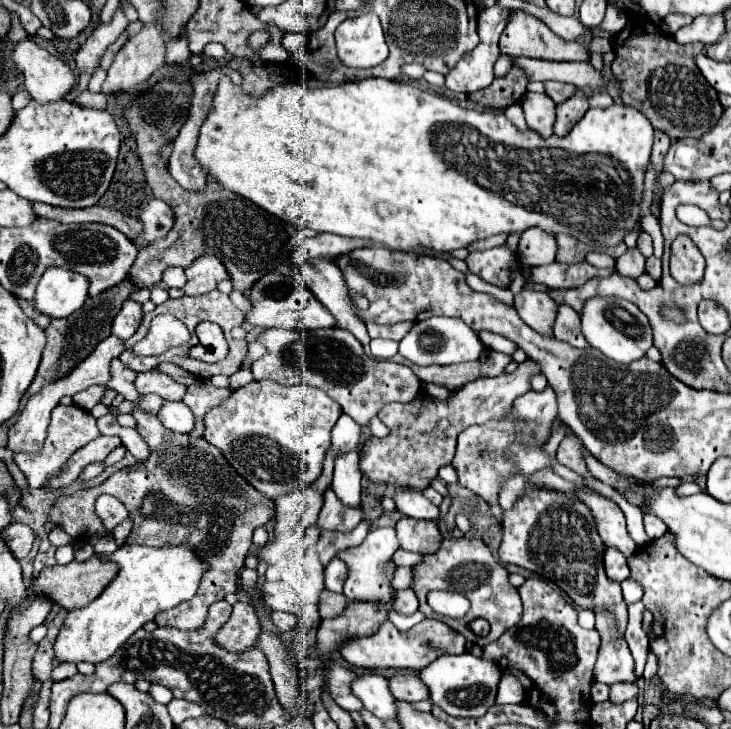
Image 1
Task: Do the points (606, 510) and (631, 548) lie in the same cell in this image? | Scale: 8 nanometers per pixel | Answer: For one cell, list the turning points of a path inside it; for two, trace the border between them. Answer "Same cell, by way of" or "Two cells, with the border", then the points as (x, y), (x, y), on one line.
Same cell, by way of (614, 532)

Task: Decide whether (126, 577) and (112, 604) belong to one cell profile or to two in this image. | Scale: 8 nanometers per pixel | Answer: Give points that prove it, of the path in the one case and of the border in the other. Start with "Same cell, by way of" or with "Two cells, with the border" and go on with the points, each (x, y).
Same cell, by way of (117, 590)

